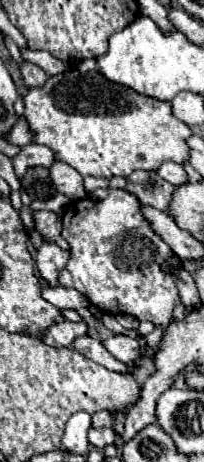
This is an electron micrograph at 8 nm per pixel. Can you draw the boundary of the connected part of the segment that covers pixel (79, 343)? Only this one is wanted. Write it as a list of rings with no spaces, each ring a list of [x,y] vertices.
[[[81,336],[81,338],[77,338],[77,340],[73,342],[73,348],[75,348],[79,354],[83,354],[85,358],[89,358],[89,360],[93,360],[93,362],[97,362],[97,364],[101,364],[101,366],[105,366],[107,370],[121,372],[121,374],[125,374],[125,372],[133,372],[133,370],[135,370],[135,368],[133,368],[133,364],[117,362],[117,360],[115,360],[107,350],[105,350],[105,346],[101,344],[101,340],[99,340],[99,338]]]

